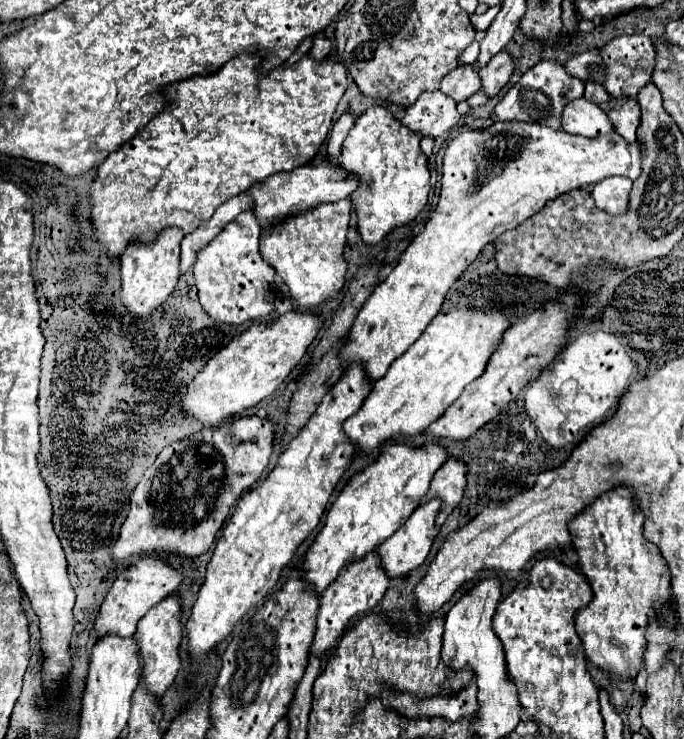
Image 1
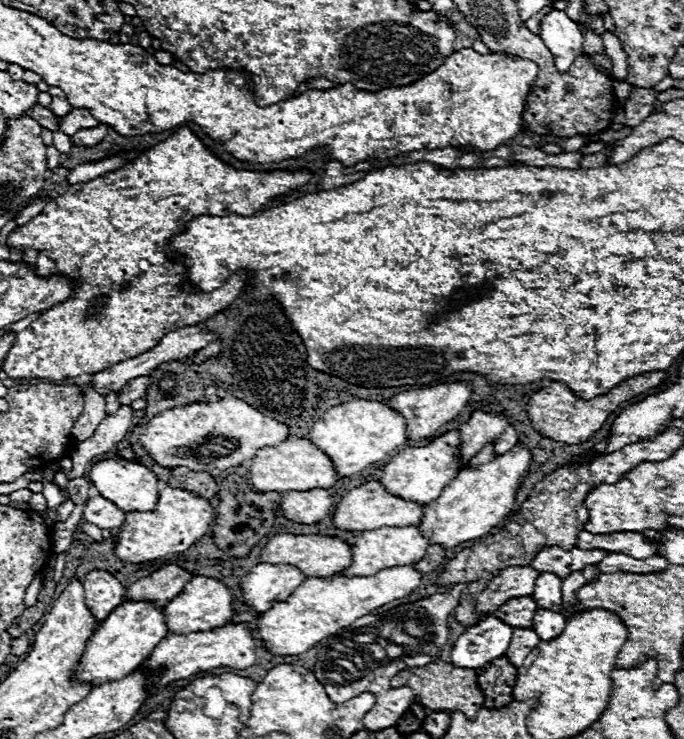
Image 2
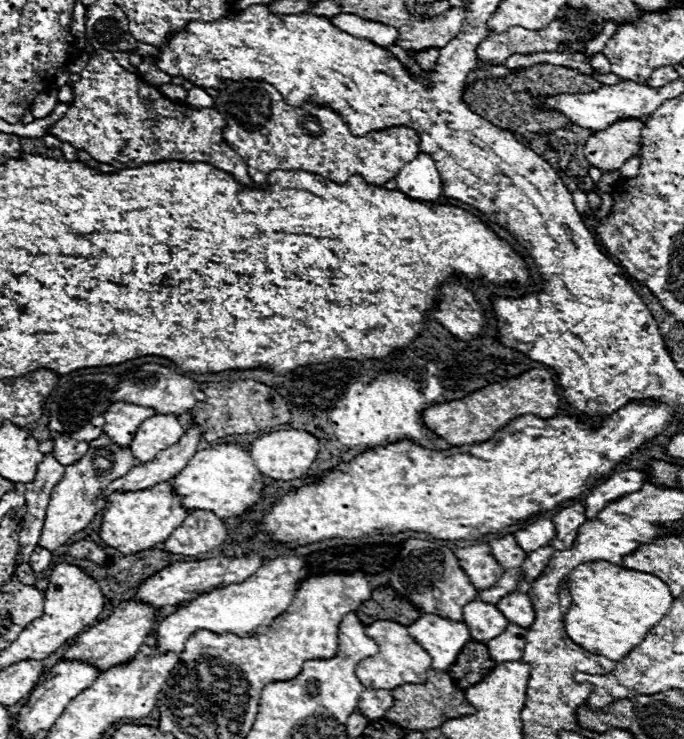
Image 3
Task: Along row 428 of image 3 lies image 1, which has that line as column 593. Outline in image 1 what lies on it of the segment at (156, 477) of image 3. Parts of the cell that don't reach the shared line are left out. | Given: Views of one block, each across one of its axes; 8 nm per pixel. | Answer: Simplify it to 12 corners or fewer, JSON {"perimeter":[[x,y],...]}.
{"perimeter":[[612,176],[598,182],[592,198],[608,214],[626,212],[632,180]]}

